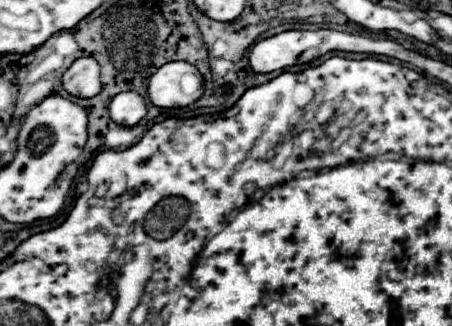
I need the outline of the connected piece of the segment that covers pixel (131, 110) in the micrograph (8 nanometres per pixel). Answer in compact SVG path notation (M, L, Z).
M135 92L117 94L109 104L111 120L121 126L135 126L145 116L145 100Z

